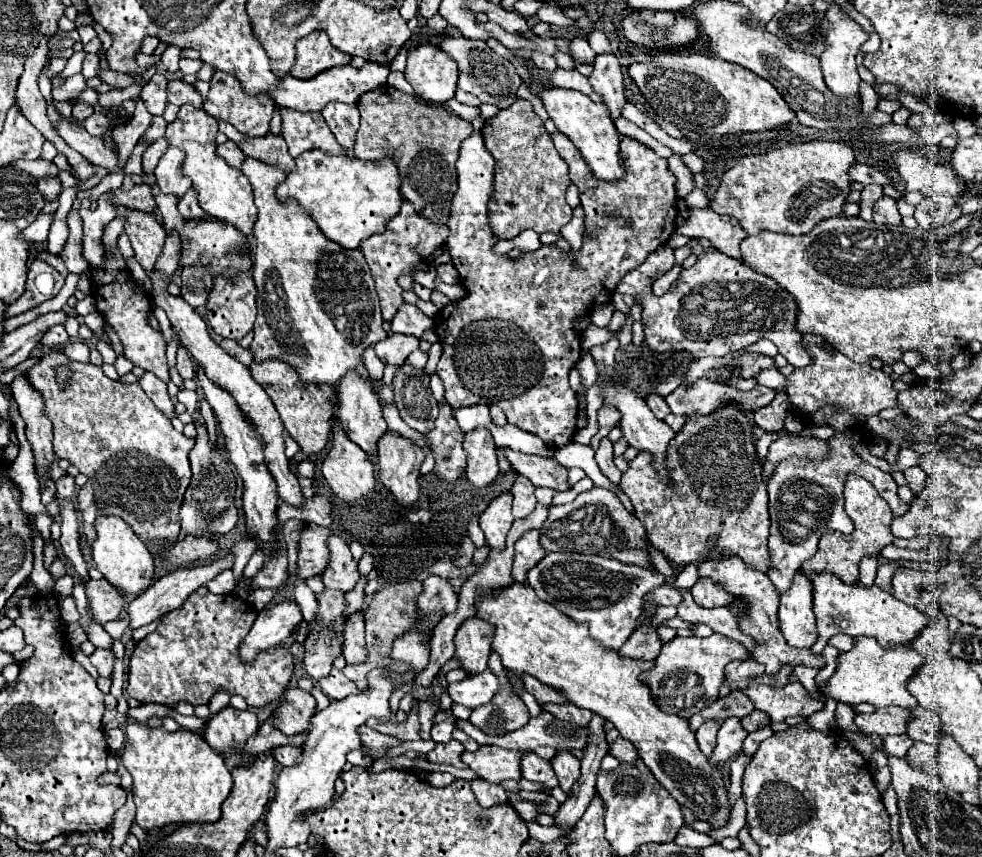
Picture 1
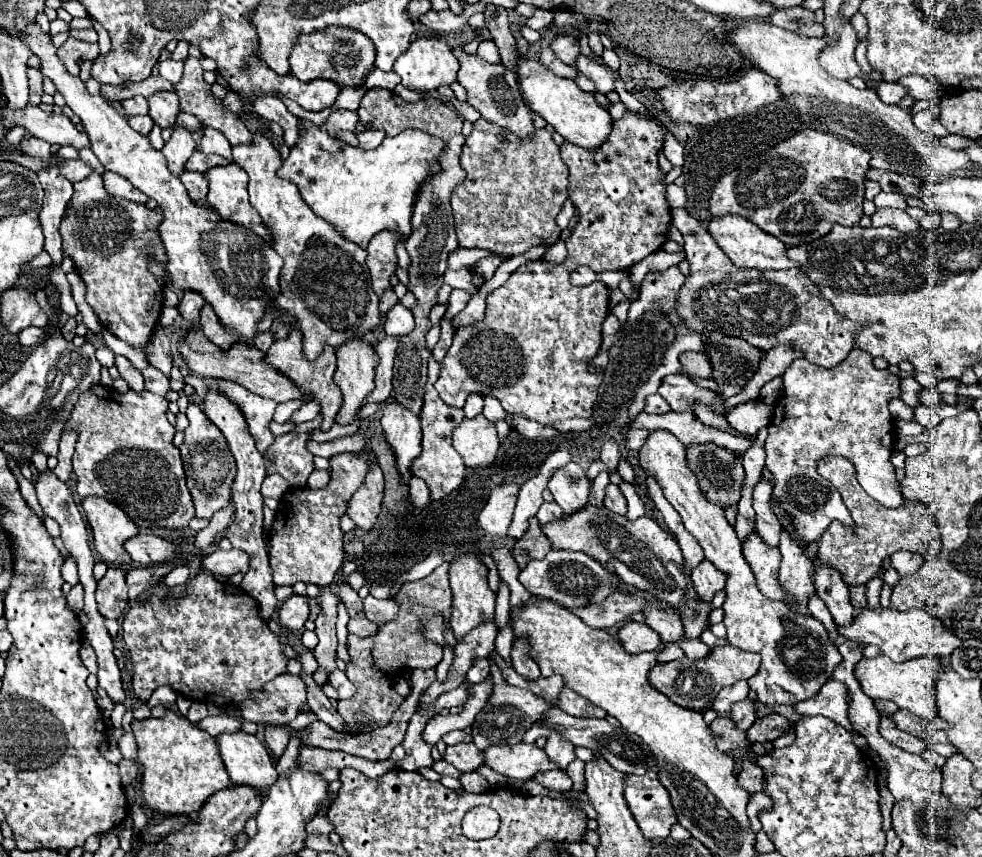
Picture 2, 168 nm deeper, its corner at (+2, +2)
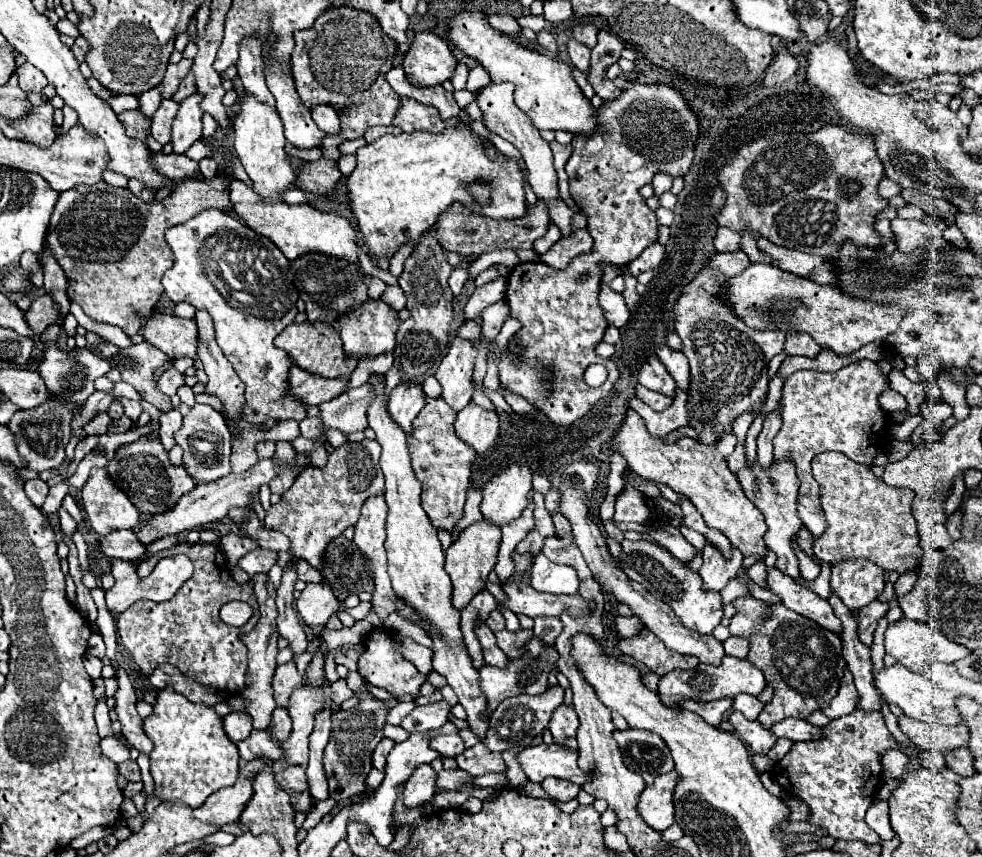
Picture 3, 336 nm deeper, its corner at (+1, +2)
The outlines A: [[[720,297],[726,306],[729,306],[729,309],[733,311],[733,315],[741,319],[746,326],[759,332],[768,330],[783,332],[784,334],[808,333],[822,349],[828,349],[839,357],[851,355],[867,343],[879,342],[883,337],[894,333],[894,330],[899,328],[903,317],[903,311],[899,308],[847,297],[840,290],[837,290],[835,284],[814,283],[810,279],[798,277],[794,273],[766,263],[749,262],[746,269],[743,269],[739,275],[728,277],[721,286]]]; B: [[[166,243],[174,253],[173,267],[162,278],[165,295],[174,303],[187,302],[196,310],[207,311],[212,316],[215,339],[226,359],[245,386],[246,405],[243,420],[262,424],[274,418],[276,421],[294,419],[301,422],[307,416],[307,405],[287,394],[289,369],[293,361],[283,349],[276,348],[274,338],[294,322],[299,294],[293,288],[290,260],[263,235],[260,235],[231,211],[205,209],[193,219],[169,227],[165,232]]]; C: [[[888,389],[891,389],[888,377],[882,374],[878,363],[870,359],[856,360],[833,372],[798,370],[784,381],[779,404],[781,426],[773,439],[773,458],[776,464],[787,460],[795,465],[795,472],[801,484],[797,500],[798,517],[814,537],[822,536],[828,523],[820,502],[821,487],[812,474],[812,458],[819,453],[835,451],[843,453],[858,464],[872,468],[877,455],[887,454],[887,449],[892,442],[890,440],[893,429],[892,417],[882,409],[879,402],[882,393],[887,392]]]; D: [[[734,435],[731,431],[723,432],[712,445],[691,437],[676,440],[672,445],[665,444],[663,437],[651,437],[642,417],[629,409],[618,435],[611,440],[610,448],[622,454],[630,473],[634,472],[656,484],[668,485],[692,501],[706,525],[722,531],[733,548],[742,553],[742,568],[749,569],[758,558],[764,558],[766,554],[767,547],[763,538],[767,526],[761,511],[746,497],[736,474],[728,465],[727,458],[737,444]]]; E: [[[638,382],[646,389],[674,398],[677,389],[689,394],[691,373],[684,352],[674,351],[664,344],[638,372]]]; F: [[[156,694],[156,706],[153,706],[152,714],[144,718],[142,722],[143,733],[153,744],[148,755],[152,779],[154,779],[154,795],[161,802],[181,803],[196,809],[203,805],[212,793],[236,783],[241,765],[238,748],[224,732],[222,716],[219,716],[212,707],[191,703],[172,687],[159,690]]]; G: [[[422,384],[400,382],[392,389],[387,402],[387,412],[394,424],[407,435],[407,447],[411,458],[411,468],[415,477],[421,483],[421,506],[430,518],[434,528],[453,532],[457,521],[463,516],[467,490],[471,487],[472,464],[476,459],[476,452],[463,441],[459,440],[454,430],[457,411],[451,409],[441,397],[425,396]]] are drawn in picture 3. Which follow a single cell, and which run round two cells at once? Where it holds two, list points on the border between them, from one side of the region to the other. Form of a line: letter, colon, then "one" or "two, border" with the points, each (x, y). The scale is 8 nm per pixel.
A: one
B: one
C: one
D: one
E: two, border (655, 354), (669, 372), (677, 388)
F: one
G: two, border (425, 396), (423, 407), (413, 419), (412, 434), (407, 436)

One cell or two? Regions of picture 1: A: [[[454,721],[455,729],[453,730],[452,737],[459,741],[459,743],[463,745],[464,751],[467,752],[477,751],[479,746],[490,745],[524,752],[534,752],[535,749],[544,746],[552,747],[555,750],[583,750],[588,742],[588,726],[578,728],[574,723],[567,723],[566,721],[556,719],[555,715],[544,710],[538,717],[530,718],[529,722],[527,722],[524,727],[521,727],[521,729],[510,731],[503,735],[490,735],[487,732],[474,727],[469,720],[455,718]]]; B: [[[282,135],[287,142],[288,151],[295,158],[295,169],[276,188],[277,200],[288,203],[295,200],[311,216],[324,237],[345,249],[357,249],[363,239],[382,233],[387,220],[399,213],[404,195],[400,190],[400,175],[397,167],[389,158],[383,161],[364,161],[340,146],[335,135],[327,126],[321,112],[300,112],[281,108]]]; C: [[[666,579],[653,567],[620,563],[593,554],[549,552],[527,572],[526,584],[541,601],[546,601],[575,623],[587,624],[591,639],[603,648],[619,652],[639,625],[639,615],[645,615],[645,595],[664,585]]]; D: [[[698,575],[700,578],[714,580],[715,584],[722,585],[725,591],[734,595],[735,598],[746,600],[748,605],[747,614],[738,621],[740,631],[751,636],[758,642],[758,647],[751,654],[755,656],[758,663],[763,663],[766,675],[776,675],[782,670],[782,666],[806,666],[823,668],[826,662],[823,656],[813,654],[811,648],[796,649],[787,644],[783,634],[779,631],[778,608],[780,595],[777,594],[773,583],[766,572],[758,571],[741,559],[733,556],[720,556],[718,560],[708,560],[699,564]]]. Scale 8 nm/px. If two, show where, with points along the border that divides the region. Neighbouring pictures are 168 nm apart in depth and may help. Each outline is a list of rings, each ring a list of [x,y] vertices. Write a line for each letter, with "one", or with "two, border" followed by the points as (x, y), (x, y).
A: two, border (455, 728), (460, 728), (466, 732), (480, 745)
B: two, border (349, 152), (347, 155), (335, 155), (315, 148), (306, 150), (295, 158)
C: one
D: one

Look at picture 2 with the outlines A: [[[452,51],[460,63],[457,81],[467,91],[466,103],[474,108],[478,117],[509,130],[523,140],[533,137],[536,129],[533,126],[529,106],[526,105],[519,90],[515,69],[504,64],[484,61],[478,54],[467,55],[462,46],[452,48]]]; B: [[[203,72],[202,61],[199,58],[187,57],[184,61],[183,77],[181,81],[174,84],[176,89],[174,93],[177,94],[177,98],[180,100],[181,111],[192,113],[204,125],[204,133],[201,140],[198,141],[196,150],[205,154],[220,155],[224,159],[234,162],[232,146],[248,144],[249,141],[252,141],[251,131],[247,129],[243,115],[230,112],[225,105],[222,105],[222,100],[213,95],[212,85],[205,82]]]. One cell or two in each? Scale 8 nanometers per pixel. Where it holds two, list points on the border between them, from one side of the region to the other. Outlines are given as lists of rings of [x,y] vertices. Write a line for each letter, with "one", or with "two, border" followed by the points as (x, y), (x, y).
A: one
B: two, border (204, 128), (209, 127), (219, 131), (232, 145)

